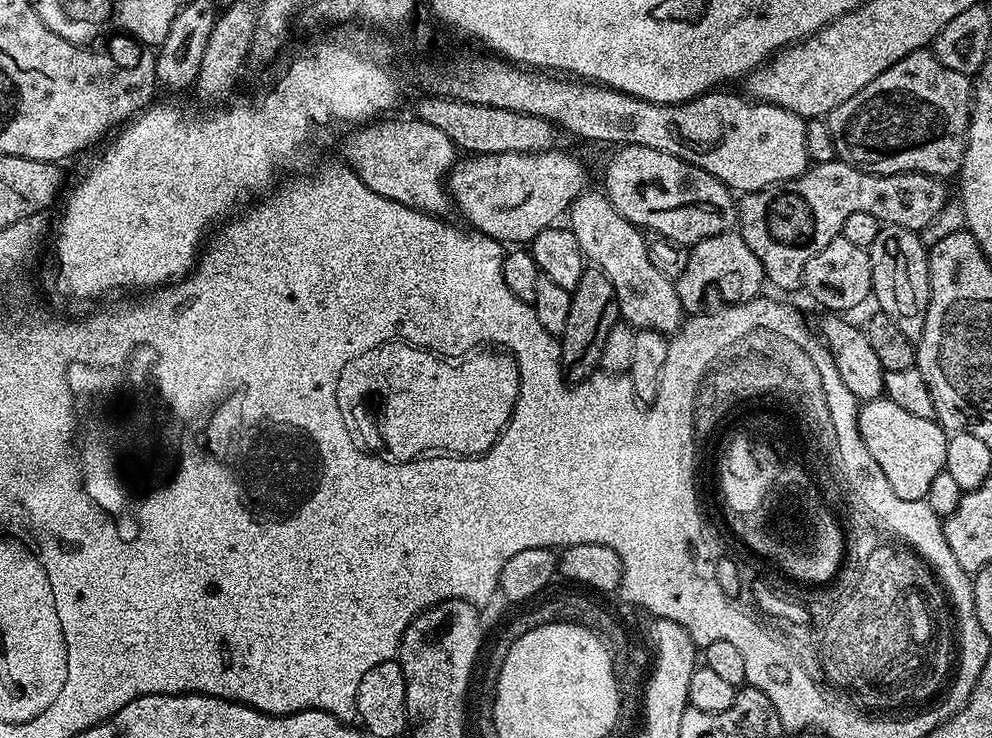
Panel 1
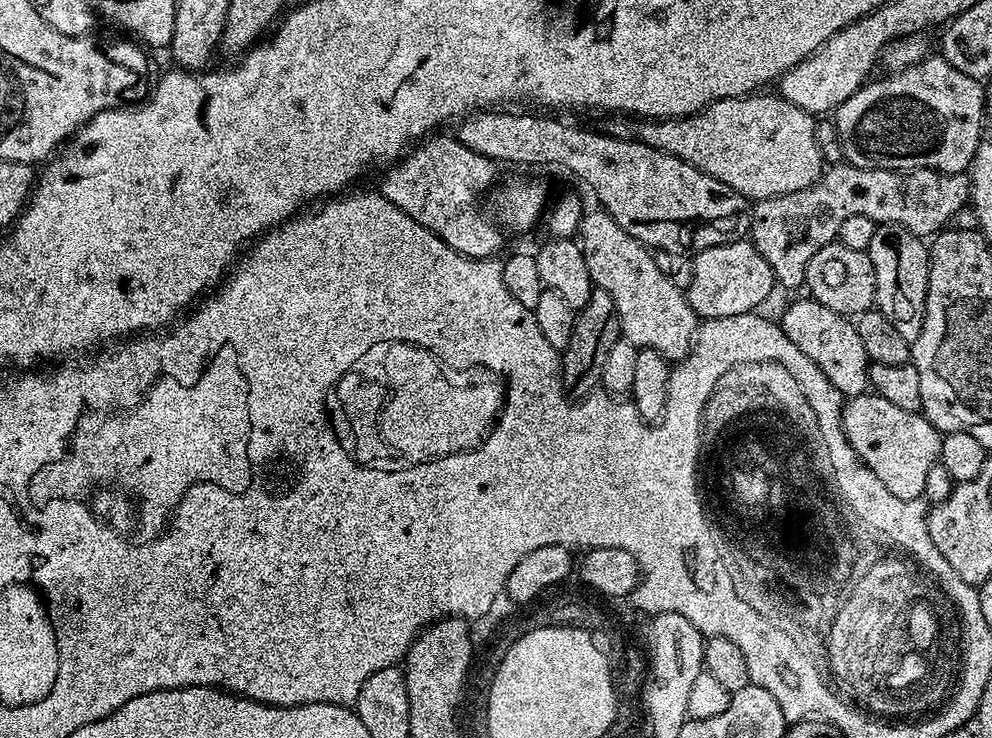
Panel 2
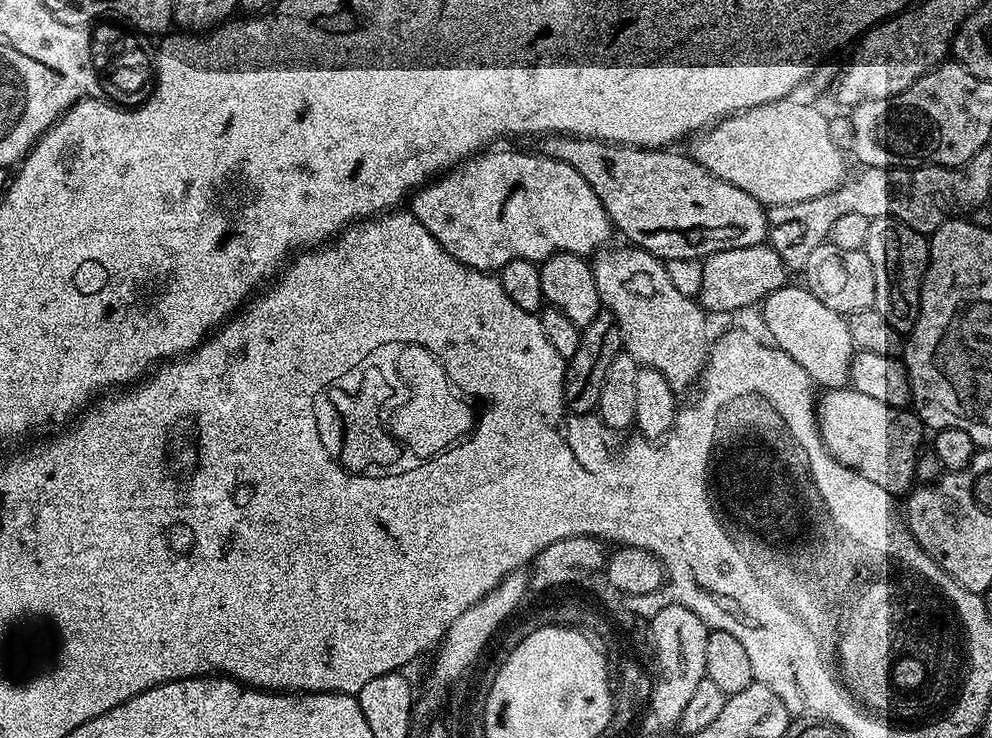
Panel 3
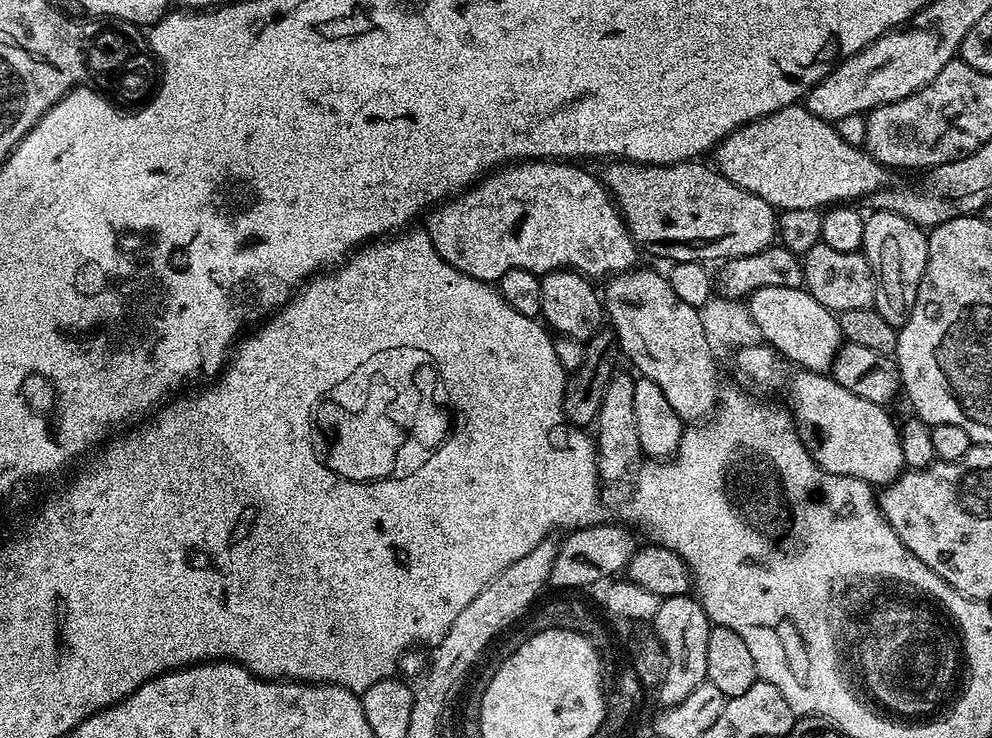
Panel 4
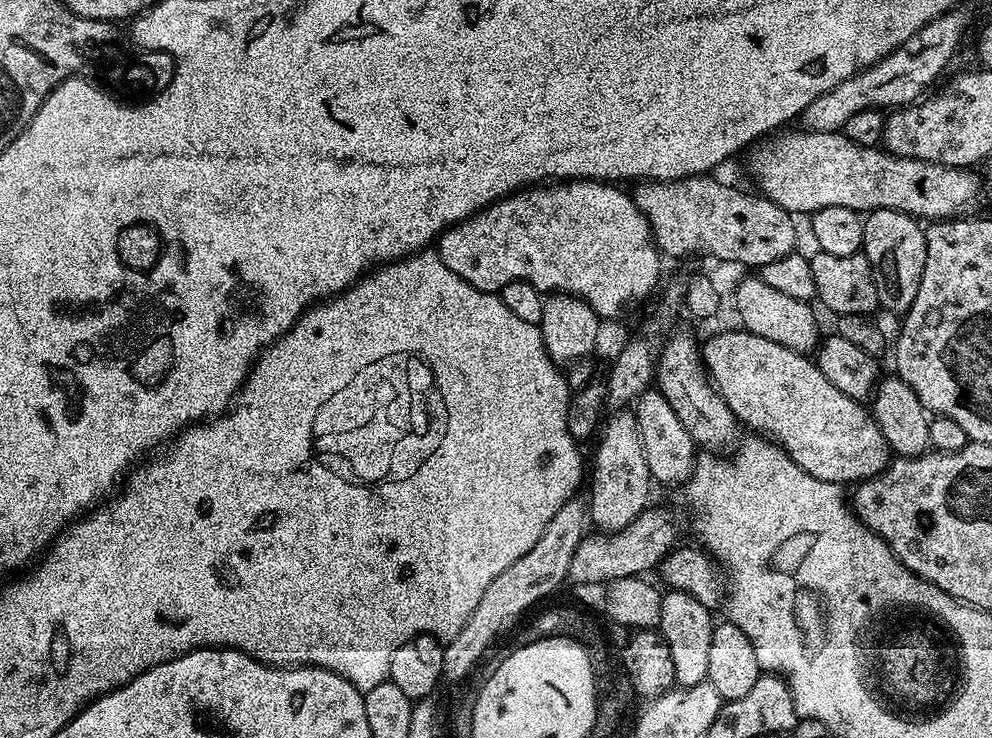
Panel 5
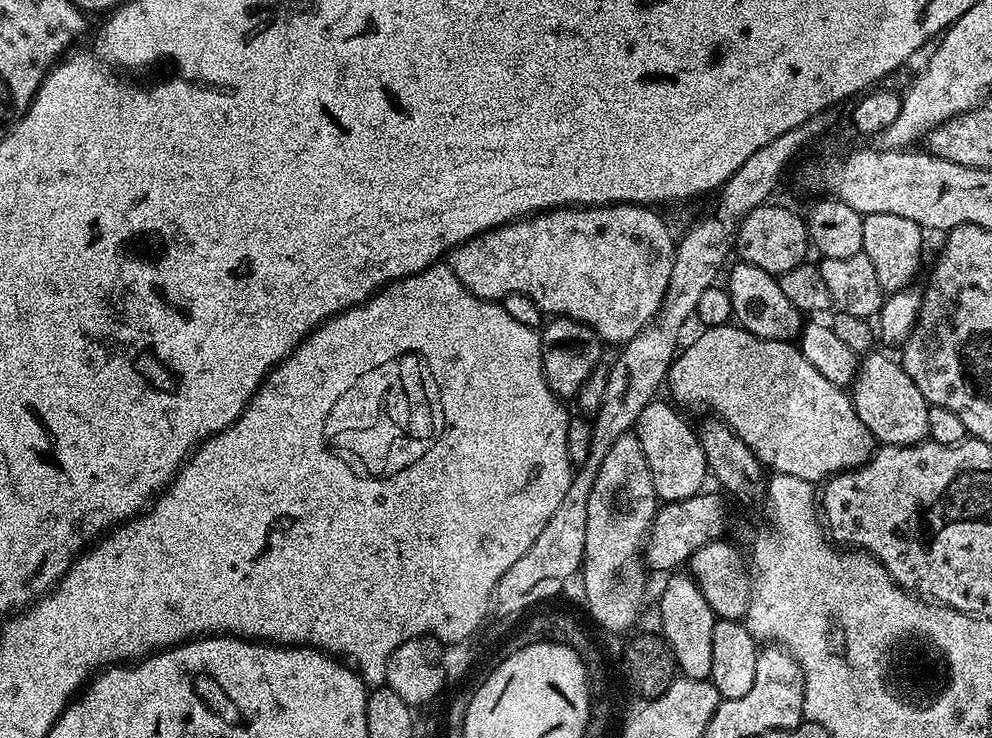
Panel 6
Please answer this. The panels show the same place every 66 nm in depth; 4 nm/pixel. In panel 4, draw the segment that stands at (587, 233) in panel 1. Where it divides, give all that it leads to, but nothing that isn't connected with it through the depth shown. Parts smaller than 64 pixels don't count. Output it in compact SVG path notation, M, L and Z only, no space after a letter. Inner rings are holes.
M637 266L627 272L617 272L607 284L602 299L619 351L628 355L629 362L643 379L654 382L666 394L680 420L707 421L717 411L722 392L716 389L716 356L707 345L699 311L694 306L686 306L674 294L667 275L660 273L659 276L652 268Z

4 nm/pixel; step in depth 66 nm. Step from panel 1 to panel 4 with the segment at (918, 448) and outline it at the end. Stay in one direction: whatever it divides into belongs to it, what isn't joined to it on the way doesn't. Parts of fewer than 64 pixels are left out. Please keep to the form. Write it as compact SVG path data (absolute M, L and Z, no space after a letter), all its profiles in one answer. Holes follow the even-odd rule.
M793 371L792 408L794 427L804 448L823 472L858 478L873 486L887 486L905 471L901 429L883 404L866 402L838 386L822 372ZM880 484L880 485L879 485Z

